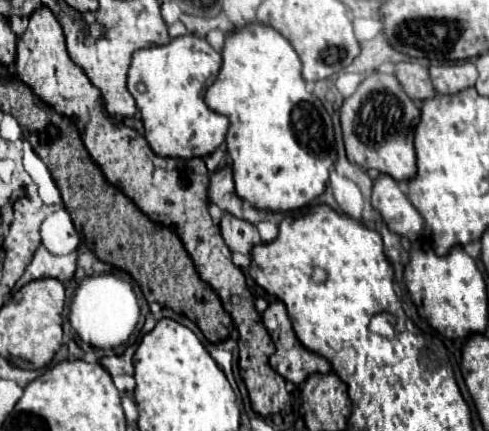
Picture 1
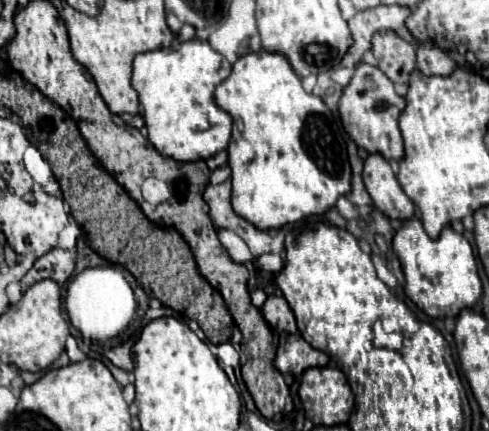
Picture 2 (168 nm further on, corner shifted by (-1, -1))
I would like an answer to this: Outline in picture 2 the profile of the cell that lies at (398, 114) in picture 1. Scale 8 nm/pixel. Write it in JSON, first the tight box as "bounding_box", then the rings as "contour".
{"bounding_box":[338,64,406,162],"contour":[[[358,64],[356,74],[350,84],[344,88],[338,110],[342,118],[342,126],[348,136],[356,142],[358,148],[364,148],[370,154],[382,154],[386,160],[400,162],[404,158],[404,140],[398,126],[398,118],[406,108],[406,100],[396,94],[392,80],[374,66]]]}

